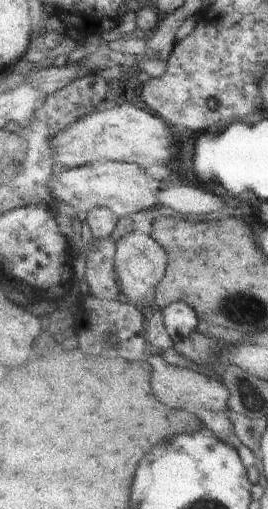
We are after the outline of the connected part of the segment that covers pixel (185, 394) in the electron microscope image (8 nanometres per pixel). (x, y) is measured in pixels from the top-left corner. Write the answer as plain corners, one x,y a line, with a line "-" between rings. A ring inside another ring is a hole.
149,355
148,361
154,369
154,392
164,404
170,404
172,408
186,408
187,411
197,414
204,409
229,411
232,393
221,380
216,380
192,368
171,364
162,355

